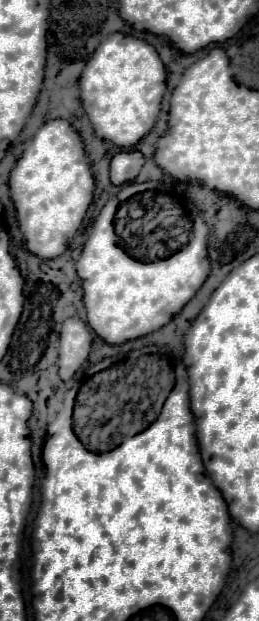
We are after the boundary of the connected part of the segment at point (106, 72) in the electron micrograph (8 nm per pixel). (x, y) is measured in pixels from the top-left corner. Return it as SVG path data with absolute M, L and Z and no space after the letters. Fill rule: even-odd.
M111 34L93 52L81 78L81 108L95 136L117 148L133 148L155 124L165 92L165 68L153 46L133 36Z

